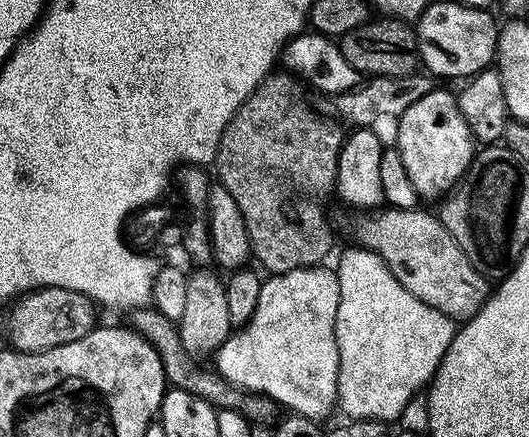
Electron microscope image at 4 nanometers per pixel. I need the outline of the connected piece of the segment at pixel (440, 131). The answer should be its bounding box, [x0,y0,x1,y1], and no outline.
[396,86,476,201]

